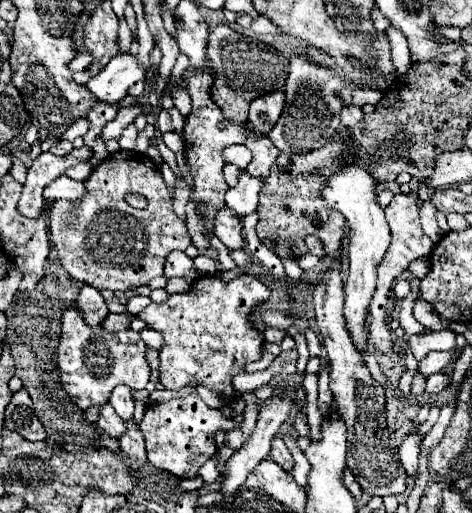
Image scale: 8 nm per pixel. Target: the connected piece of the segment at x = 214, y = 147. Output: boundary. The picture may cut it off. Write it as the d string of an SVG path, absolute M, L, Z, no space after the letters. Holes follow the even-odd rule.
M211 66L203 68L203 72L187 70L183 74L185 90L189 92L189 96L193 100L193 110L187 116L185 130L183 130L183 144L185 144L183 154L187 158L187 164L189 164L189 170L191 170L191 176L193 176L193 186L195 186L193 194L191 194L191 202L185 208L185 214L187 214L185 224L187 224L187 230L191 234L193 246L199 248L199 250L207 250L211 246L205 232L213 232L213 218L215 218L217 210L225 206L223 196L229 190L229 186L223 178L223 166L227 164L225 158L223 158L223 150L231 144L244 144L249 138L263 138L265 136L265 134L253 130L247 124L227 124L225 130L217 128L217 124L221 120L225 120L225 116L223 116L221 108L217 104L213 104L213 100L211 100L211 80L215 80L215 76L211 76ZM197 202L205 202L205 206L207 206L207 216L205 218L197 216L197 212L195 212Z

